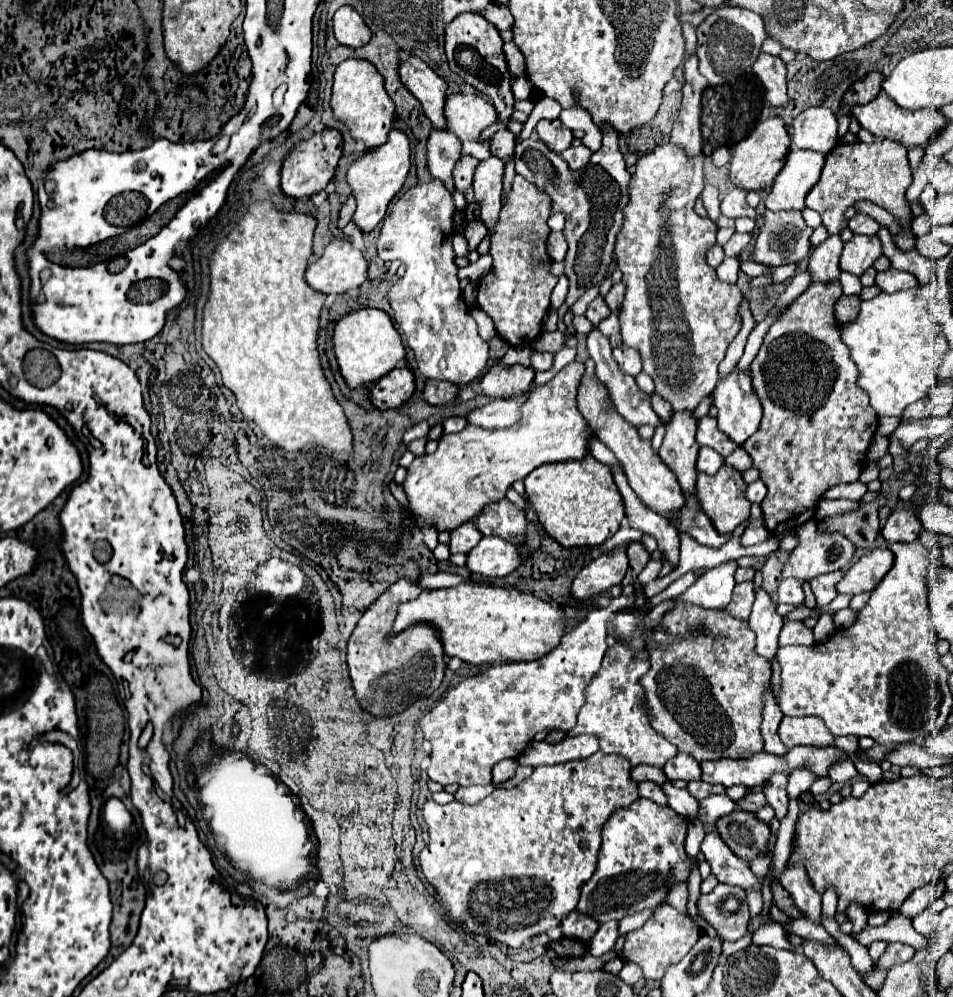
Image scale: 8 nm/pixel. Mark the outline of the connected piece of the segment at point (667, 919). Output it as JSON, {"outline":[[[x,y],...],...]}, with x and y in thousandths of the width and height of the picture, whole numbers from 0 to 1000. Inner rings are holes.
{"outline":[[[698,906],[692,912],[687,912],[687,916],[679,922],[679,926],[673,932],[666,932],[658,938],[654,956],[660,964],[668,966],[675,972],[677,982],[692,984],[698,978],[698,972],[702,968],[715,964],[715,960],[721,958],[721,954],[731,946],[733,938],[736,938],[736,932],[725,920],[715,918],[708,910]]]}

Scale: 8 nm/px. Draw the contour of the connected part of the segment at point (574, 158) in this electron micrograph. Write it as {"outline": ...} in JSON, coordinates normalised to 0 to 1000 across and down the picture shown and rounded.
{"outline":[[[603,143],[603,145],[599,145],[597,149],[593,149],[593,151],[589,153],[589,157],[597,163],[599,170],[610,170],[610,168],[618,161],[620,149],[614,147],[612,143]]]}

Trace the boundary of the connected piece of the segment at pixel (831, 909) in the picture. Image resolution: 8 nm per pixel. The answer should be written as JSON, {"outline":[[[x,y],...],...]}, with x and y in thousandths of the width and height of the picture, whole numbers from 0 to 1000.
{"outline":[[[868,892],[864,896],[864,918],[868,922],[876,922],[876,910],[878,910],[878,900],[876,900],[874,892]]]}

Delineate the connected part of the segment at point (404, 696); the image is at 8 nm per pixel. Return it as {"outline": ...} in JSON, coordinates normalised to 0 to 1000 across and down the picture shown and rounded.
{"outline":[[[419,581],[383,613],[366,639],[364,667],[370,681],[370,691],[379,709],[393,719],[421,715],[431,705],[450,699],[465,683],[469,665],[459,631],[452,631],[452,627],[431,627],[431,631],[410,639],[410,627],[419,605],[440,599],[444,593],[446,589],[438,583]]]}

